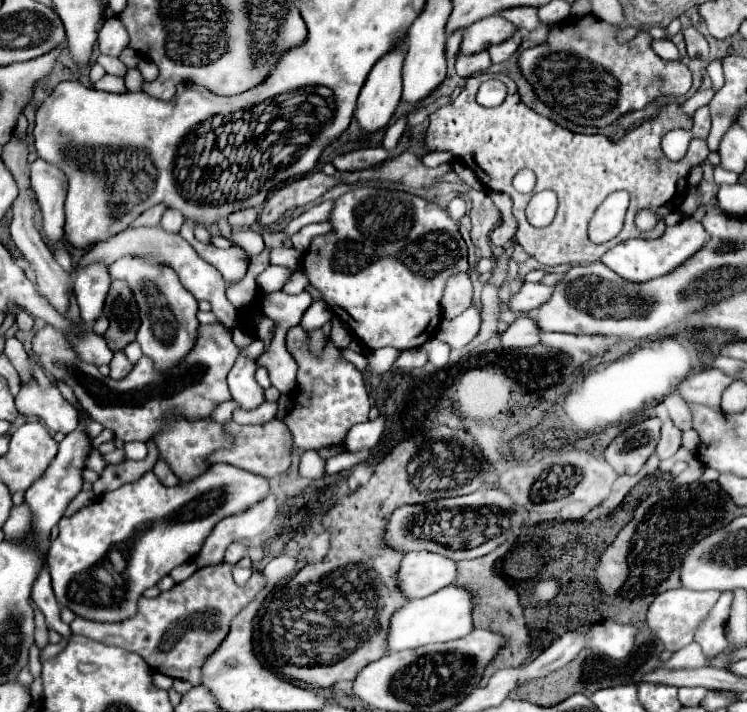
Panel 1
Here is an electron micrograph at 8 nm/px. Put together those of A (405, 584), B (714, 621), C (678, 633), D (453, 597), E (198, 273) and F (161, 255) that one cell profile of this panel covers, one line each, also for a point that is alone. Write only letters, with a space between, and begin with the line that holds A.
A
B
C
D
E F

